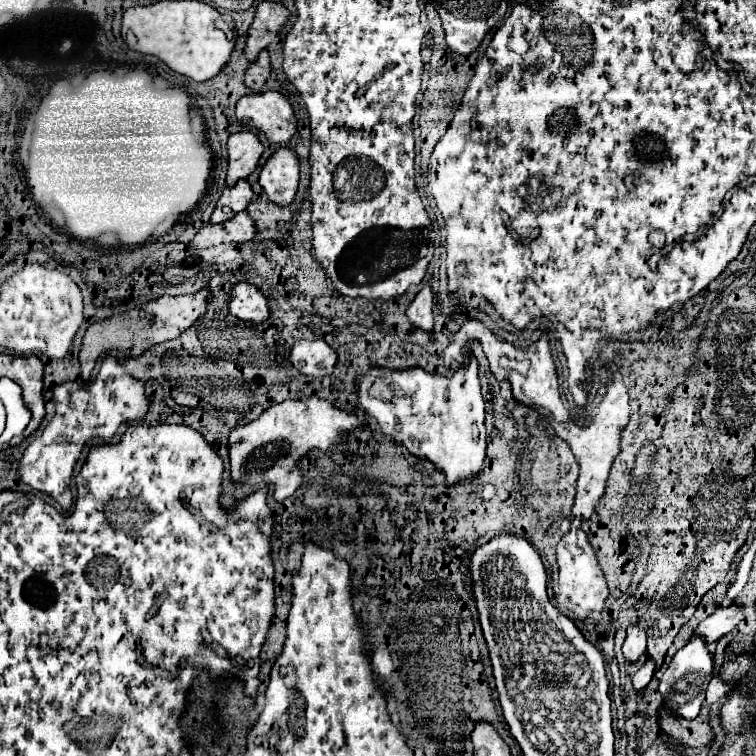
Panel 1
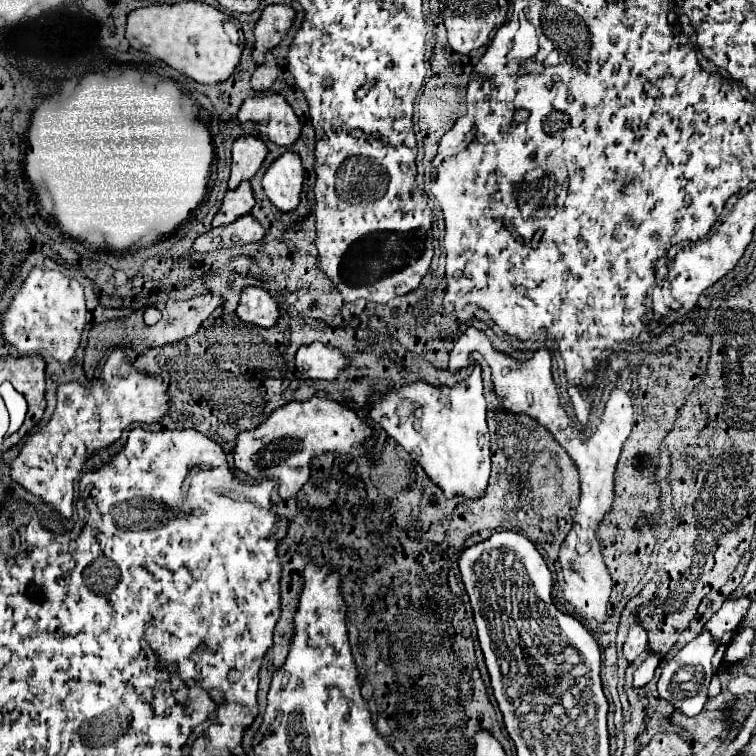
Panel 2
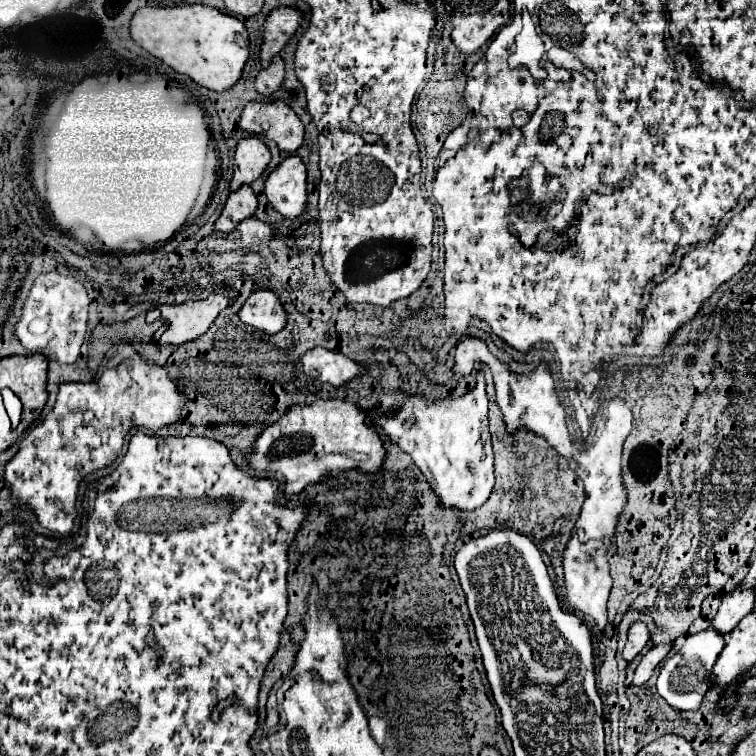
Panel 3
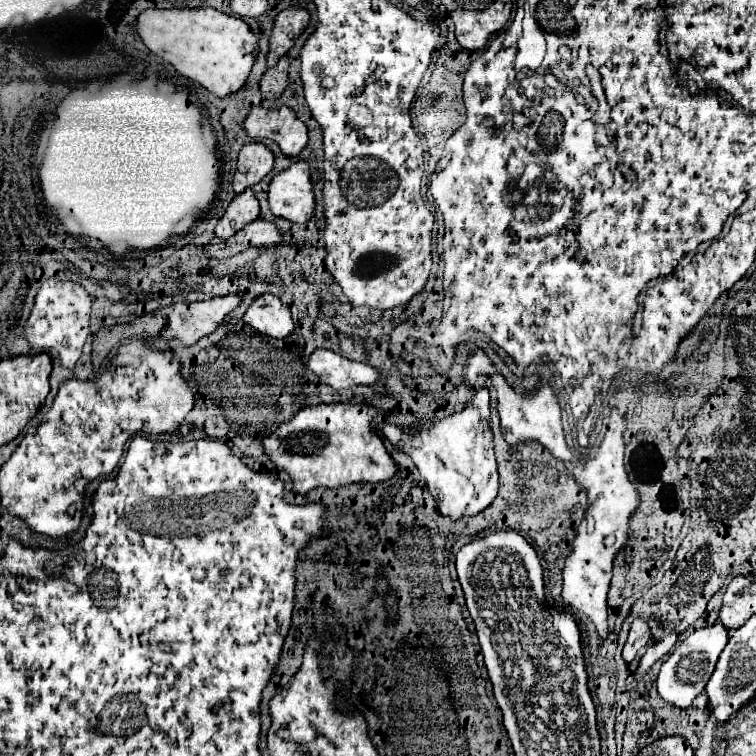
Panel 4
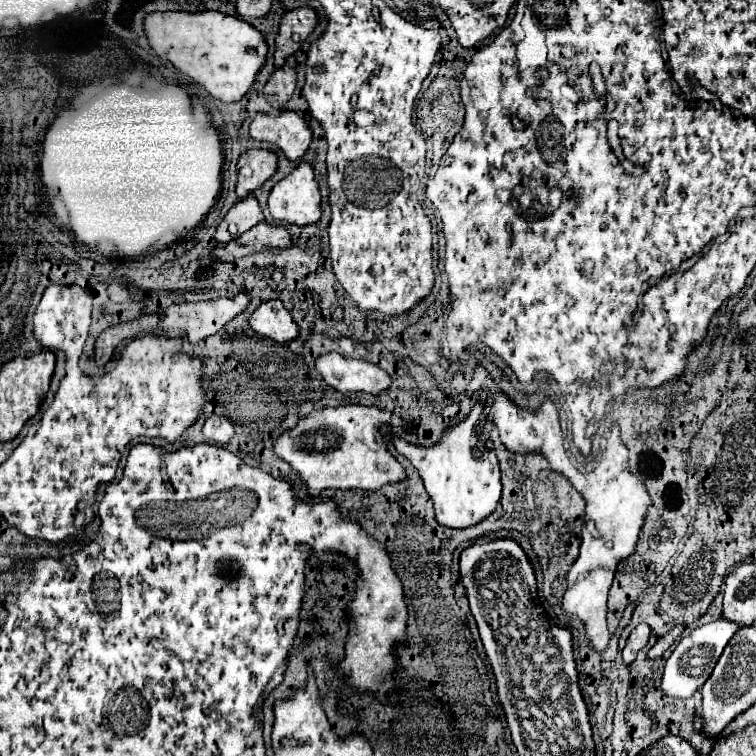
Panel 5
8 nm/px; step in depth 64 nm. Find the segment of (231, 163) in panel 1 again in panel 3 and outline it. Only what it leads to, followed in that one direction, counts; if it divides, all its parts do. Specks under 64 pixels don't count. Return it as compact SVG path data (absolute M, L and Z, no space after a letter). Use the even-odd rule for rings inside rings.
M258 138L240 140L234 156L234 176L230 182L232 192L236 192L242 184L252 184L262 176L266 166L270 164L270 150Z

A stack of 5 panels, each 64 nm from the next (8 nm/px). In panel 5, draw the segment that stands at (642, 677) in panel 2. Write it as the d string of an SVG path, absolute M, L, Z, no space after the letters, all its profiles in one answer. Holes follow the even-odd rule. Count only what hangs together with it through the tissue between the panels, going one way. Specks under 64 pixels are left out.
M676 624L666 636L662 636L662 638L658 638L658 642L648 650L648 658L660 658L678 638L680 638L680 634L684 632L684 624Z

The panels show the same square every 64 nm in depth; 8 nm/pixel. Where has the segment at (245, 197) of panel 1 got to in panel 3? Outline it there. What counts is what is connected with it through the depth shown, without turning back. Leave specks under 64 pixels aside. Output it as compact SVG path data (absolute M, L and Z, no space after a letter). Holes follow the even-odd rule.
M244 184L244 188L236 190L230 194L220 218L216 220L216 230L218 232L232 232L242 220L246 218L252 218L254 212L258 208L258 200L256 200L256 194L252 192L250 186Z

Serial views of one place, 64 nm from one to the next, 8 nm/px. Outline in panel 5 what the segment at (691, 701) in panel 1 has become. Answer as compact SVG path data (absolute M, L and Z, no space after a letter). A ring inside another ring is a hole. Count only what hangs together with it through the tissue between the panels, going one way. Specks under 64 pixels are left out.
M720 618L720 620L708 622L704 626L698 626L690 632L686 632L686 636L680 640L680 644L674 648L672 656L666 662L664 676L662 676L662 690L674 698L690 698L708 680L708 676L712 674L724 646L730 642L730 638L738 630L740 630L740 624L726 620L726 618Z

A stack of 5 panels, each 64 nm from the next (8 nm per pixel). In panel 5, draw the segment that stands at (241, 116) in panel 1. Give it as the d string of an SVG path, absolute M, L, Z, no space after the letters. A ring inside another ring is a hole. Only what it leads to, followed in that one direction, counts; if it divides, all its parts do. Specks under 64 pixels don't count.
M284 110L278 116L256 114L254 122L250 124L250 136L254 140L278 146L286 158L294 162L306 154L312 142L308 122L292 110Z

